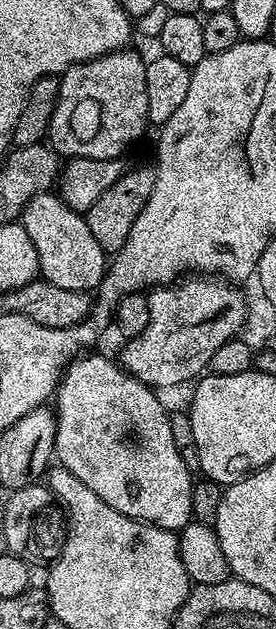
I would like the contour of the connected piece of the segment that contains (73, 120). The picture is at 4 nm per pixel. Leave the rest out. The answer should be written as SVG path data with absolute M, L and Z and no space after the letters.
M131 48L114 50L102 58L72 64L59 78L57 104L51 126L47 129L49 144L64 159L92 158L105 160L126 155L126 150L149 126L145 72L147 62Z

